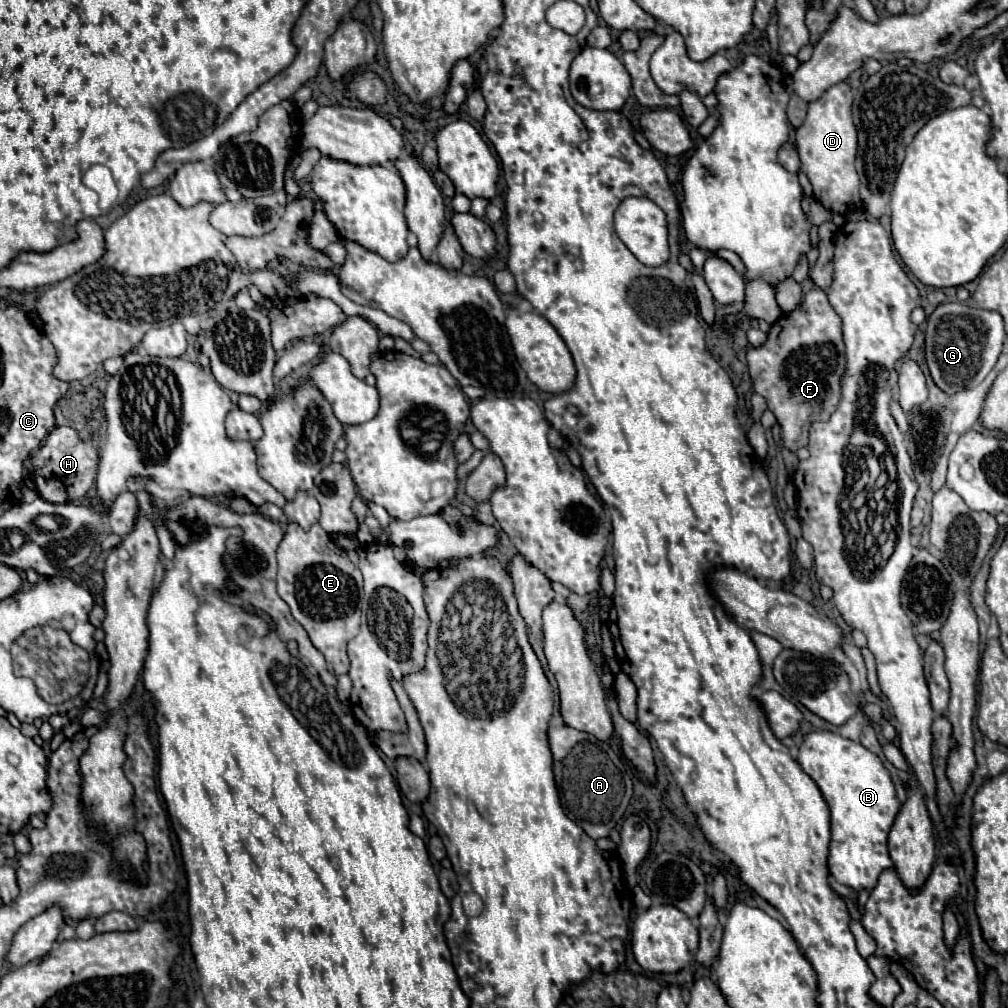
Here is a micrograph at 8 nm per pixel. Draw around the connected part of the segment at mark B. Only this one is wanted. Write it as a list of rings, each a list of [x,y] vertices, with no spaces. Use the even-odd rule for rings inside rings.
[[[814,730],[804,736],[798,750],[798,764],[818,784],[826,804],[830,806],[830,874],[840,884],[854,890],[872,890],[880,872],[892,866],[886,840],[900,810],[888,770],[882,760],[860,742],[848,740],[830,730]]]

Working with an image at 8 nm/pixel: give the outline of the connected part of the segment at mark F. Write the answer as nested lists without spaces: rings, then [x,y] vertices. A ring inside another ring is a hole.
[[[812,288],[802,304],[778,318],[768,332],[768,340],[748,350],[750,378],[758,394],[768,402],[778,424],[782,426],[782,446],[796,450],[802,426],[810,422],[826,422],[842,400],[842,378],[846,374],[846,354],[842,340],[842,320],[830,306],[820,288]]]

